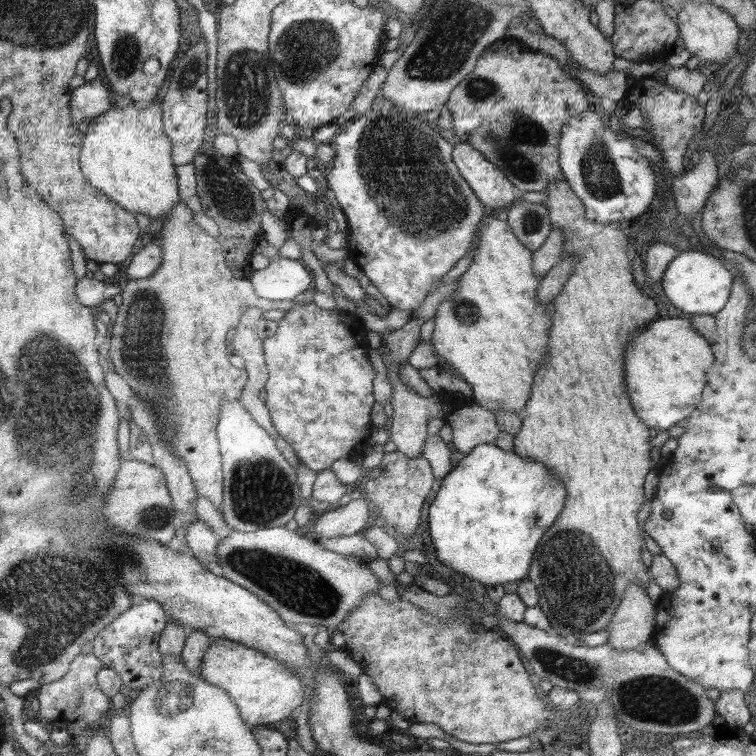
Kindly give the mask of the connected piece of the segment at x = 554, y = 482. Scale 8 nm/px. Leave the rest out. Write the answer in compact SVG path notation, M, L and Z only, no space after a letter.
M493 443L478 444L441 478L439 490L428 507L429 536L437 560L476 584L493 587L527 579L533 548L539 544L539 534L544 536L564 504L563 481L549 473L543 463L529 457L519 457L513 450L504 451Z

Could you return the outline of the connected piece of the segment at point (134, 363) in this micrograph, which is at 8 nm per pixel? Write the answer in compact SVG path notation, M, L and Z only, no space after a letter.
M177 201L177 205L173 206L173 209L168 213L165 221L162 222L162 228L160 230L161 235L161 264L155 273L149 275L146 279L130 280L125 284L125 287L120 292L121 304L117 307L116 318L111 326L110 346L107 356L110 363L113 366L113 370L123 378L123 382L133 388L133 394L141 399L145 399L149 405L151 405L151 411L155 413L157 417L157 427L159 427L159 437L163 443L169 445L169 449L181 459L183 466L187 467L187 473L191 477L193 488L197 495L203 496L207 499L215 509L220 510L221 501L224 500L224 484L223 484L223 466L221 466L219 442L216 438L216 425L217 418L219 418L219 408L221 408L221 402L233 402L235 398L239 398L241 389L245 388L245 369L233 368L229 362L227 362L227 352L225 352L225 336L227 336L227 330L229 328L235 328L239 323L239 308L242 307L257 307L262 311L274 311L274 310L289 310L297 304L304 304L308 302L310 294L299 294L291 300L265 300L265 298L259 298L251 286L251 282L247 279L250 275L249 271L245 274L233 274L227 265L227 260L224 258L223 250L219 250L219 244L217 240L213 240L211 236L207 236L195 222L193 222L193 216L191 216L191 210L185 206L183 201Z

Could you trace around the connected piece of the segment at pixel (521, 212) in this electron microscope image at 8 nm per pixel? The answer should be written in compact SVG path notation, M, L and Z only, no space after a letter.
M520 199L513 205L507 208L508 226L527 250L539 249L552 232L548 211L542 203L530 203Z

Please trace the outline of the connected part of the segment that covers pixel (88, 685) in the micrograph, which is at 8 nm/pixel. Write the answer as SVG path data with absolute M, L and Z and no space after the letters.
M93 653L78 654L69 665L64 677L40 686L35 697L39 701L39 709L32 717L48 720L54 725L61 724L74 734L93 724L99 725L112 708L109 698L96 684L99 669L101 669L101 663Z

